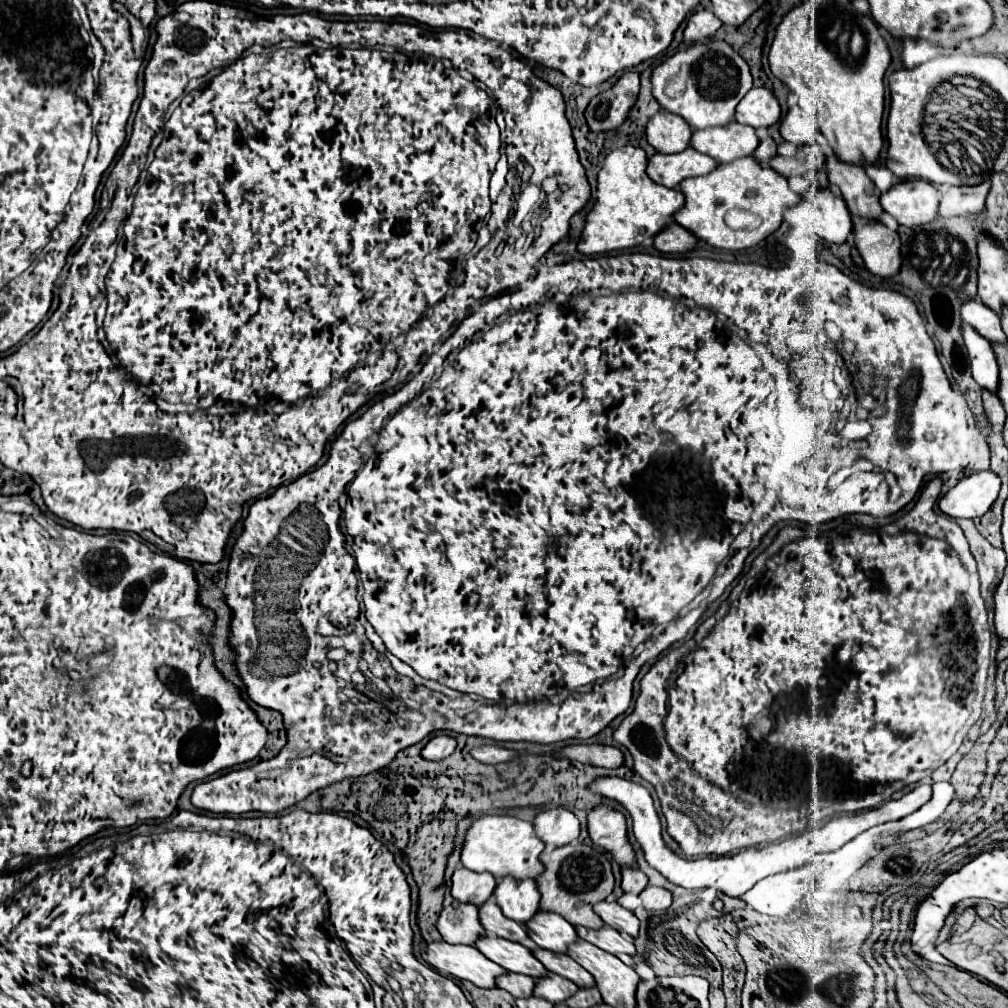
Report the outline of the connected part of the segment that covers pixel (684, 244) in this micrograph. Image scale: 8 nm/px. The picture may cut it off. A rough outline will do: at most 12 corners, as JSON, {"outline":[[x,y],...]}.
{"outline":[[668,224],[654,236],[654,248],[664,254],[690,252],[696,238]]}

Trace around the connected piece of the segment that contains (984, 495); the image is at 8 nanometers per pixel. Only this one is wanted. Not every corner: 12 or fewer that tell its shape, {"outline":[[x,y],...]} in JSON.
{"outline":[[974,472],[938,502],[952,518],[978,518],[1000,492],[1000,478]]}

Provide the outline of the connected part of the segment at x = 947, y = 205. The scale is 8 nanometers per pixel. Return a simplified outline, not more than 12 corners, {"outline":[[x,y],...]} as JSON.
{"outline":[[990,182],[950,186],[940,200],[944,218],[984,208]]}

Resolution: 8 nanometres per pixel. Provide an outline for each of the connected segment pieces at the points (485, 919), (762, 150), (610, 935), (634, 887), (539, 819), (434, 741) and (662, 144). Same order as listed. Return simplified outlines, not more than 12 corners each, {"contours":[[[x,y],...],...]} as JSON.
{"contours":[[[488,898],[480,910],[480,924],[488,934],[518,942],[530,950],[524,924],[506,918]],[[758,128],[760,146],[756,156],[770,160],[776,156],[776,142],[770,138],[766,128]],[[576,926],[582,940],[610,952],[636,954],[632,940],[618,930],[602,926],[588,930]],[[636,866],[622,868],[622,890],[640,894],[648,878]],[[564,806],[536,814],[536,836],[552,848],[576,842],[578,818]],[[446,734],[428,740],[420,756],[444,760],[454,752],[456,740]],[[656,112],[646,136],[658,152],[690,146],[692,128],[672,112]]]}

